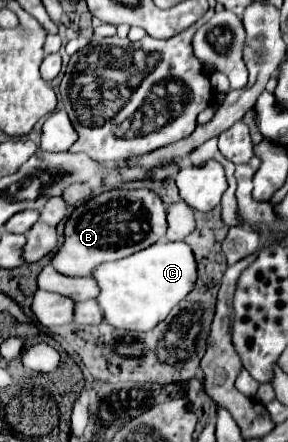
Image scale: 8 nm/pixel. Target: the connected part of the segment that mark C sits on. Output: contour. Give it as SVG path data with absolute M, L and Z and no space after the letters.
M158 242L128 258L98 266L92 276L96 276L98 286L102 288L98 304L104 310L104 318L122 330L148 332L158 326L188 292L194 290L198 278L196 272L198 266L194 252L186 242Z

